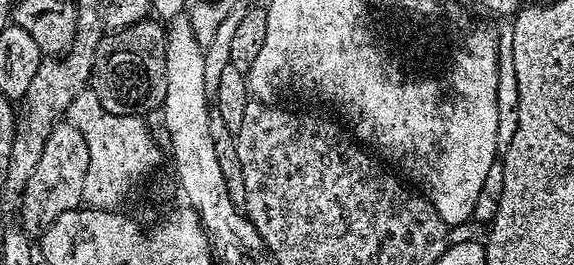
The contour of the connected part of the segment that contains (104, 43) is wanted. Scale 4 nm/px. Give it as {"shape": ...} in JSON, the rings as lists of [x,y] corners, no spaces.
{"shape":[[[143,20],[107,33],[96,48],[96,60],[92,64],[88,86],[94,90],[100,104],[116,116],[149,116],[161,107],[166,95],[166,31],[161,21],[150,21]]]}

